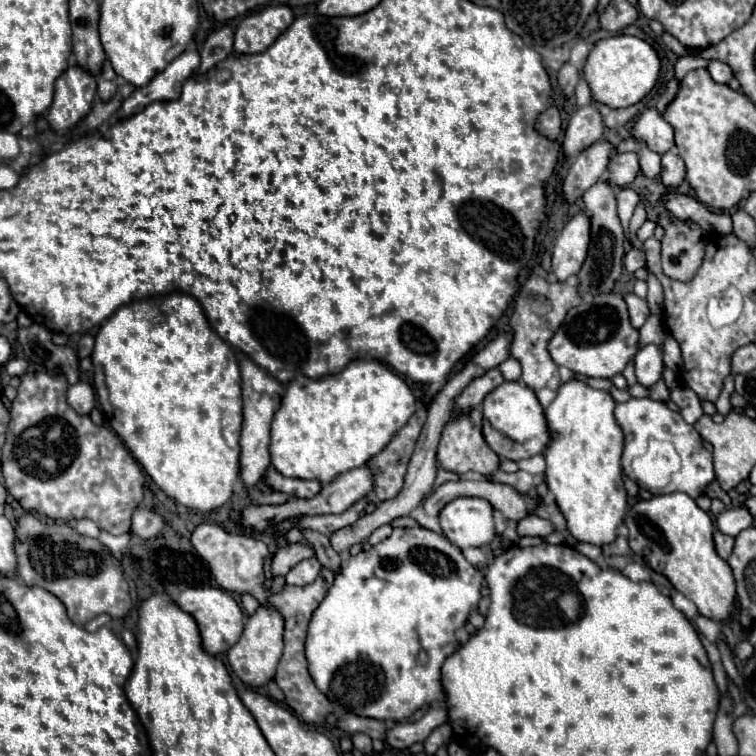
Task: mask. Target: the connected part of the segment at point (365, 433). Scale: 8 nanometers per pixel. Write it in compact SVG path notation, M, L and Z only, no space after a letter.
M355 357L339 373L321 379L295 375L285 387L279 411L273 415L269 447L271 465L287 477L317 479L321 483L329 483L343 471L363 467L367 459L379 453L389 443L391 435L395 435L395 431L407 423L415 409L415 397L407 383L377 359Z

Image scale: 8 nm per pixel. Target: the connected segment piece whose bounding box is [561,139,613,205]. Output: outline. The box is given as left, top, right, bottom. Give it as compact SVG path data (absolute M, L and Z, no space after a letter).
M601 139L573 159L569 173L561 185L563 199L567 205L573 205L591 185L595 185L599 179L605 177L611 151L613 147Z

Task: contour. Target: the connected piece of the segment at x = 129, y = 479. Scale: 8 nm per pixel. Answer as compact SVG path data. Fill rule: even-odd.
M25 373L11 405L11 423L3 445L3 481L9 493L25 511L37 511L49 519L93 519L99 529L121 535L131 529L131 515L143 501L145 475L121 439L103 425L95 425L89 415L79 415L67 403L67 379L59 373Z

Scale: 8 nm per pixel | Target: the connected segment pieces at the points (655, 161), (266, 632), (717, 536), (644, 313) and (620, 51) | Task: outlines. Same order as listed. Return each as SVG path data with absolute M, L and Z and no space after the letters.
M637 151L639 155L639 167L641 167L641 173L647 177L647 179L655 179L659 175L659 167L661 167L661 161L659 161L659 155L653 153L653 151Z
M259 605L259 609L247 617L241 639L227 651L227 661L233 673L251 687L261 687L275 675L275 667L283 653L283 617L273 605Z
M715 529L715 533L713 533L713 539L715 539L715 549L717 549L717 555L721 557L721 559L727 559L729 555L731 555L731 549L733 549L733 537L729 537L729 535L723 535L721 531L717 531Z
M629 293L625 297L625 303L627 303L627 309L629 309L629 319L631 319L631 325L635 329L639 329L645 319L649 317L649 307L647 307L647 301L639 299L635 293Z
M613 35L595 43L583 65L583 79L591 89L595 103L603 103L611 109L629 107L641 101L655 85L659 75L659 57L655 49L643 39L631 35Z

